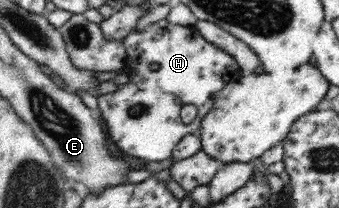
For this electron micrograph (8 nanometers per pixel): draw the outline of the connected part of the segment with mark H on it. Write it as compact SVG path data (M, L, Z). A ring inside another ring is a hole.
M166 19L151 24L144 32L132 30L122 42L125 59L121 71L126 72L128 81L117 85L114 91L96 96L100 118L107 129L107 139L129 157L146 161L167 159L180 139L200 131L202 117L213 109L218 93L226 83L241 76L239 65L226 52L208 43L195 28L173 25ZM182 107L197 108L196 118L188 125L183 124L179 118Z

